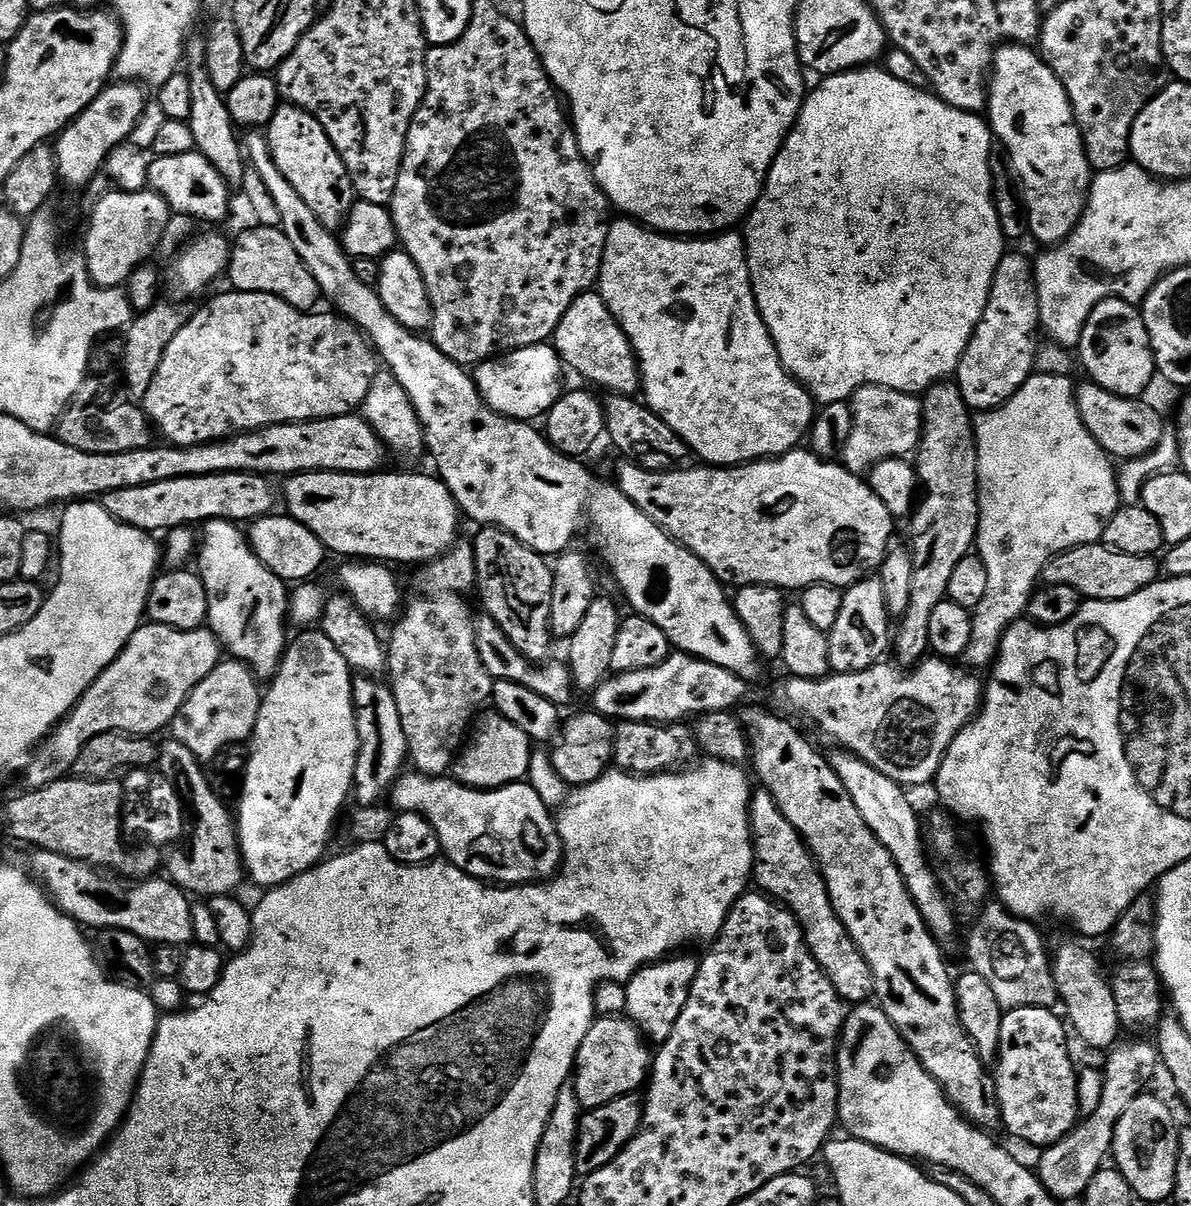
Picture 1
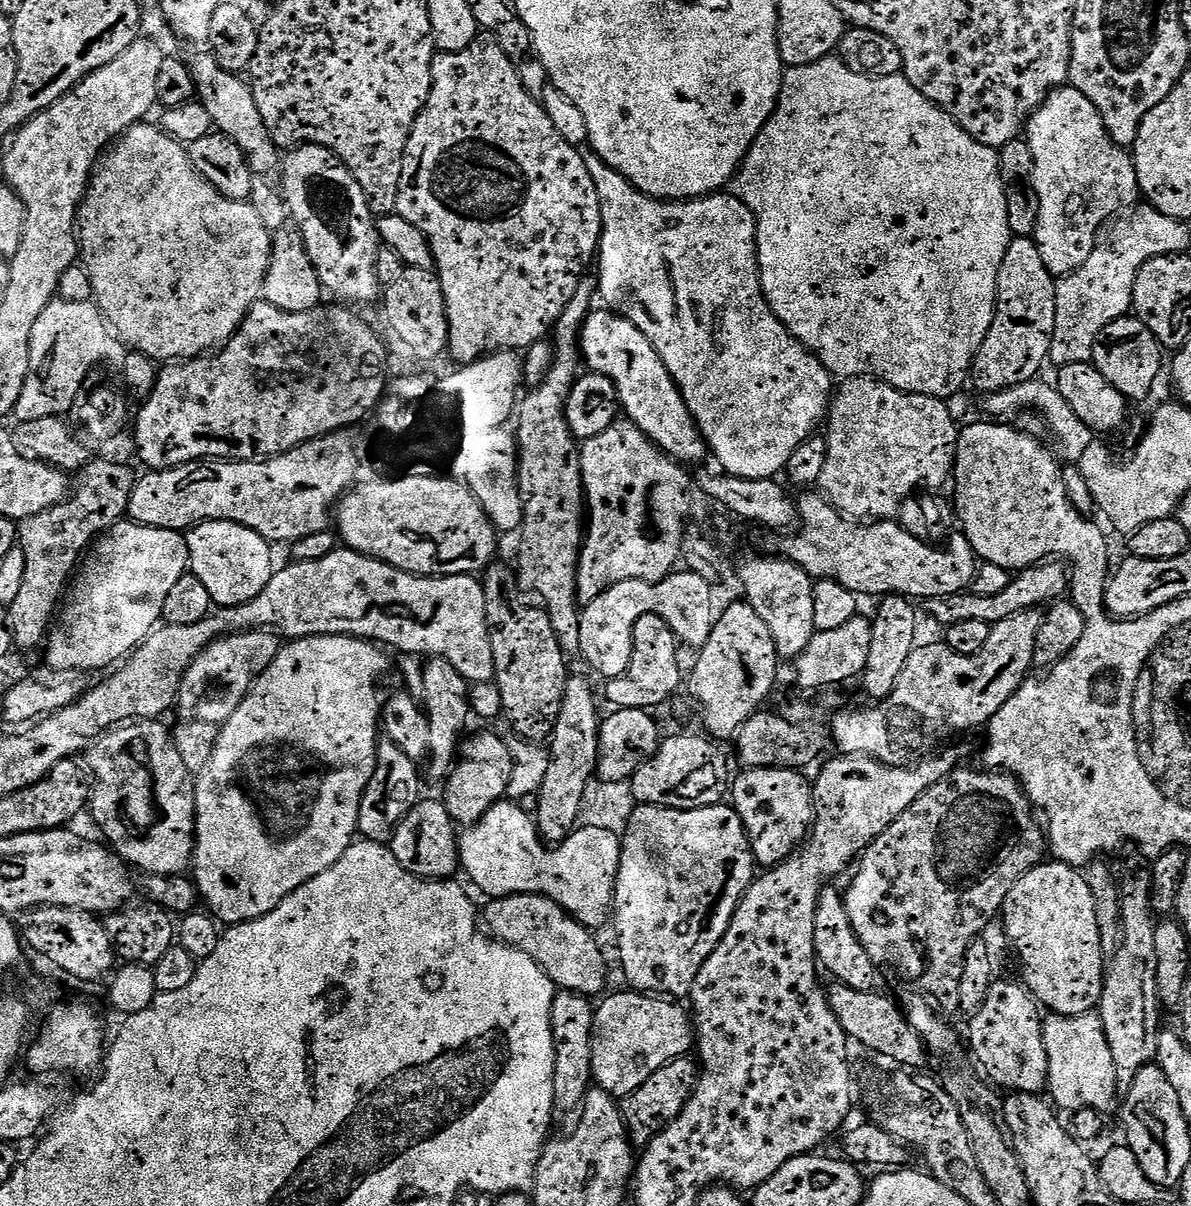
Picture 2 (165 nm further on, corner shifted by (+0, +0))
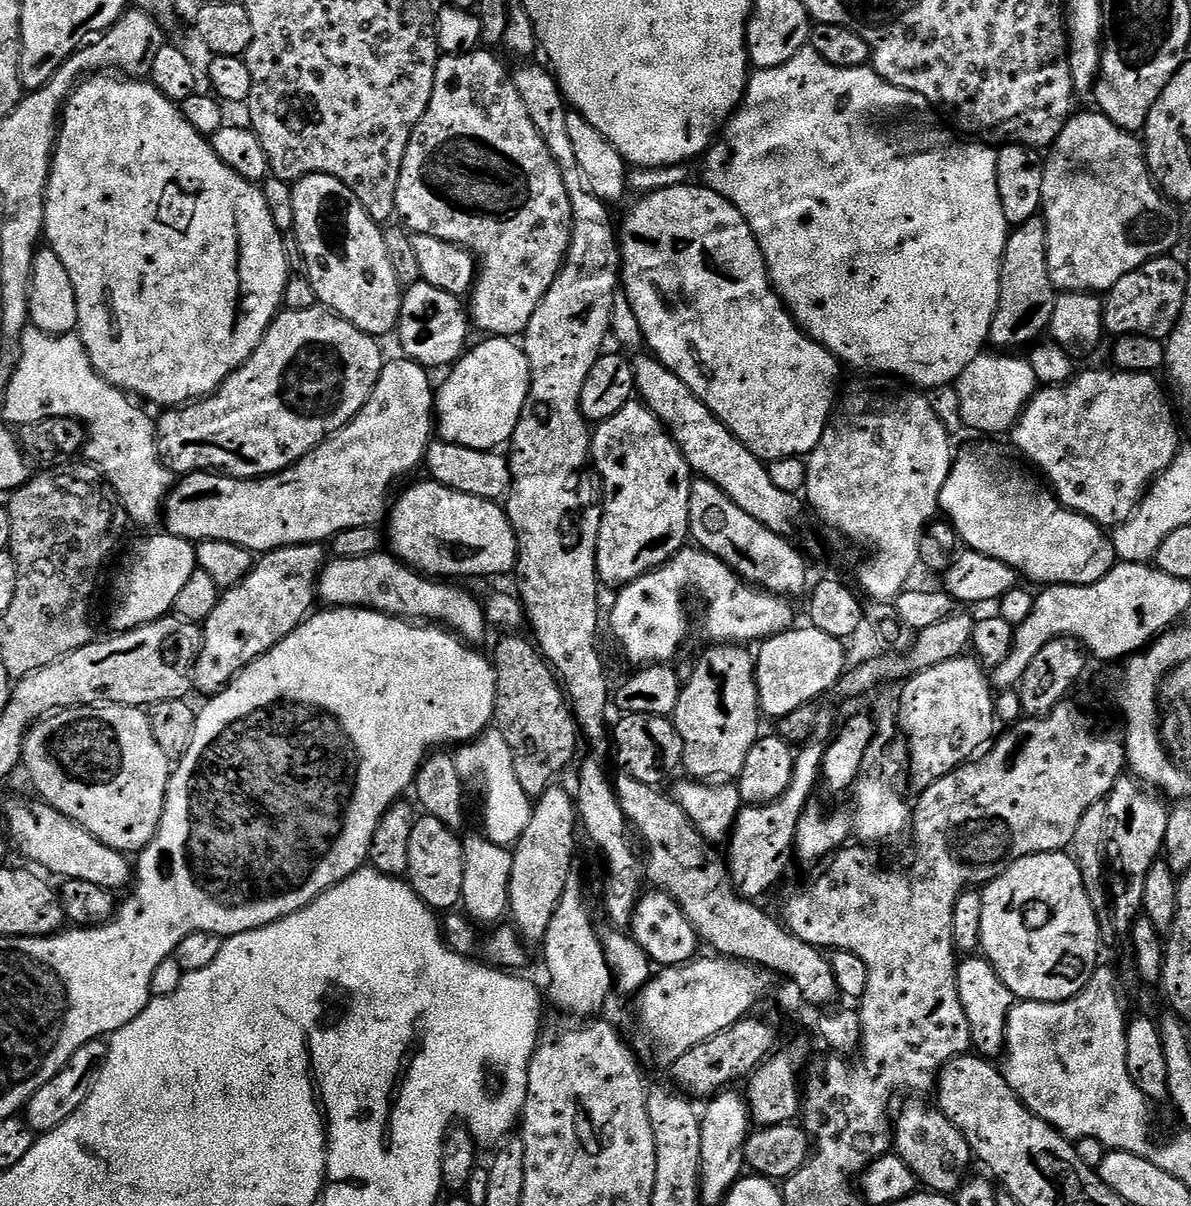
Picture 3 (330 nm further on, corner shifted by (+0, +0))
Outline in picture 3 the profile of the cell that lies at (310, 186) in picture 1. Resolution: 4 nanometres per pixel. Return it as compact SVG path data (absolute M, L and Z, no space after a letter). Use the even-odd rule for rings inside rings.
M310 174L292 184L294 198L294 237L304 255L306 275L312 284L317 301L328 311L341 316L367 336L383 338L397 331L400 323L402 289L390 266L390 254L386 254L386 242L381 225L358 202L354 190L330 174Z

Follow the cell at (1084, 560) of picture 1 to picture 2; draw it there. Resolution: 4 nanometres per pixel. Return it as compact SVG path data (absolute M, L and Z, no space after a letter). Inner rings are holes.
M1049 558L1041 563L1032 564L1029 568L1021 568L1012 576L1010 586L1002 590L999 594L994 594L994 598L982 598L975 596L971 590L959 592L953 596L939 596L927 601L926 608L940 626L947 626L954 622L970 622L978 618L978 622L987 624L997 624L1010 614L1019 612L1030 612L1043 609L1045 606L1061 599L1069 591L1070 572L1059 559Z

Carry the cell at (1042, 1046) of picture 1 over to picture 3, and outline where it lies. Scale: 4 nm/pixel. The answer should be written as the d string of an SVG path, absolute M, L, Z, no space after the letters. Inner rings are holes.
M972 954L959 961L956 969L958 998L962 998L962 1010L966 1010L966 1022L970 1022L972 1048L985 1058L996 1058L1004 1052L1008 1012L1014 1003L1010 986L998 978L994 966L983 955Z

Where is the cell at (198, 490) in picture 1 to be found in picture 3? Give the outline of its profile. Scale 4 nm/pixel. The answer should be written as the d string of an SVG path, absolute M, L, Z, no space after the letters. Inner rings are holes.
M399 358L400 360L389 359L385 363L382 374L362 410L352 419L347 426L339 428L333 436L323 440L313 452L307 452L303 458L296 464L291 464L286 470L276 472L273 476L262 476L254 480L242 480L239 476L226 476L218 472L189 472L181 475L172 485L172 491L168 493L167 500L164 501L162 509L162 524L167 535L180 536L183 540L199 542L201 540L221 540L237 544L247 548L253 554L267 554L278 550L279 548L293 548L299 544L319 544L331 541L342 530L354 530L354 526L379 525L385 519L386 509L390 504L390 497L393 495L392 487L396 480L403 476L408 476L416 467L425 463L428 455L428 446L434 439L434 409L436 406L436 397L434 395L434 385L430 377L429 369L423 364L417 364L415 360Z

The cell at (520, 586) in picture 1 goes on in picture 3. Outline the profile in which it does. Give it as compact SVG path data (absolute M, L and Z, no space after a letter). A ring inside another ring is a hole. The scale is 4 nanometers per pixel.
M508 634L503 637L505 640L496 648L496 656L494 655L494 667L496 670L496 714L494 717L495 727L500 729L502 738L506 738L506 742L510 746L510 754L514 754L514 774L518 774L519 784L526 790L526 794L533 798L539 798L549 787L555 785L563 774L564 767L571 762L576 756L576 736L578 740L578 729L576 727L576 718L572 714L571 707L567 696L564 695L563 687L558 676L552 670L552 665L548 663L540 654L540 649L536 647L531 639L523 640L520 634Z

